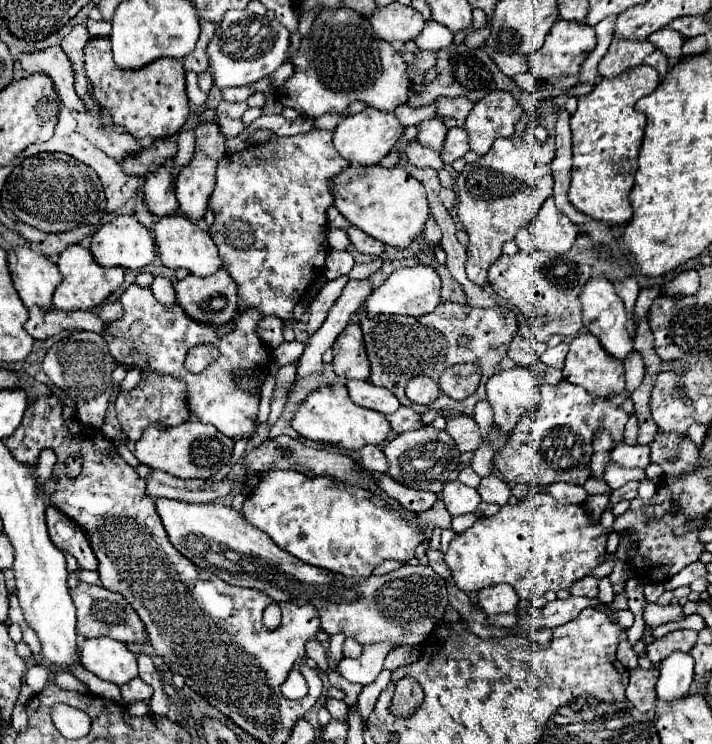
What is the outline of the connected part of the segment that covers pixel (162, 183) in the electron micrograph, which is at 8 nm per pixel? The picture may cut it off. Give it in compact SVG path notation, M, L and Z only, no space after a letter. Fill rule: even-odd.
M172 162L160 168L160 174L156 172L150 178L146 178L142 192L150 214L154 216L174 214L178 210L178 204L174 198L174 184L172 184Z

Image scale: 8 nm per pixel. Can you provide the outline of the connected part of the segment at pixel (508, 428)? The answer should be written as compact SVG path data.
M524 366L494 374L486 382L486 392L494 410L494 426L504 434L512 434L522 416L536 412L540 406L540 388Z

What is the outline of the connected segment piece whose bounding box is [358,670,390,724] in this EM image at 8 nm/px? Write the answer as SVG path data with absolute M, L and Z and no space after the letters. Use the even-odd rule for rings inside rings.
M384 670L372 684L368 684L364 690L362 690L362 694L360 694L360 698L358 698L358 712L360 712L360 716L362 716L362 724L366 724L366 718L372 714L372 710L374 710L374 704L376 704L376 700L378 700L378 694L388 686L388 682L390 682L390 670Z

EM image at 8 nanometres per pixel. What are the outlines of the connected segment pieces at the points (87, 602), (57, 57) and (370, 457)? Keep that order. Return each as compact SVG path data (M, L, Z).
M78 584L70 590L70 596L76 606L76 632L84 638L96 638L96 636L108 636L112 640L118 640L122 644L144 644L146 642L146 628L136 610L124 600L122 594L110 592L102 586L92 584Z
M60 46L46 48L36 54L22 54L20 66L28 74L46 74L52 80L60 102L66 108L76 112L86 112L84 102L78 98L74 90L74 70L70 66L68 56L64 56Z
M364 446L360 450L360 454L362 454L362 460L360 460L362 468L366 468L370 472L388 472L386 456L378 446Z

